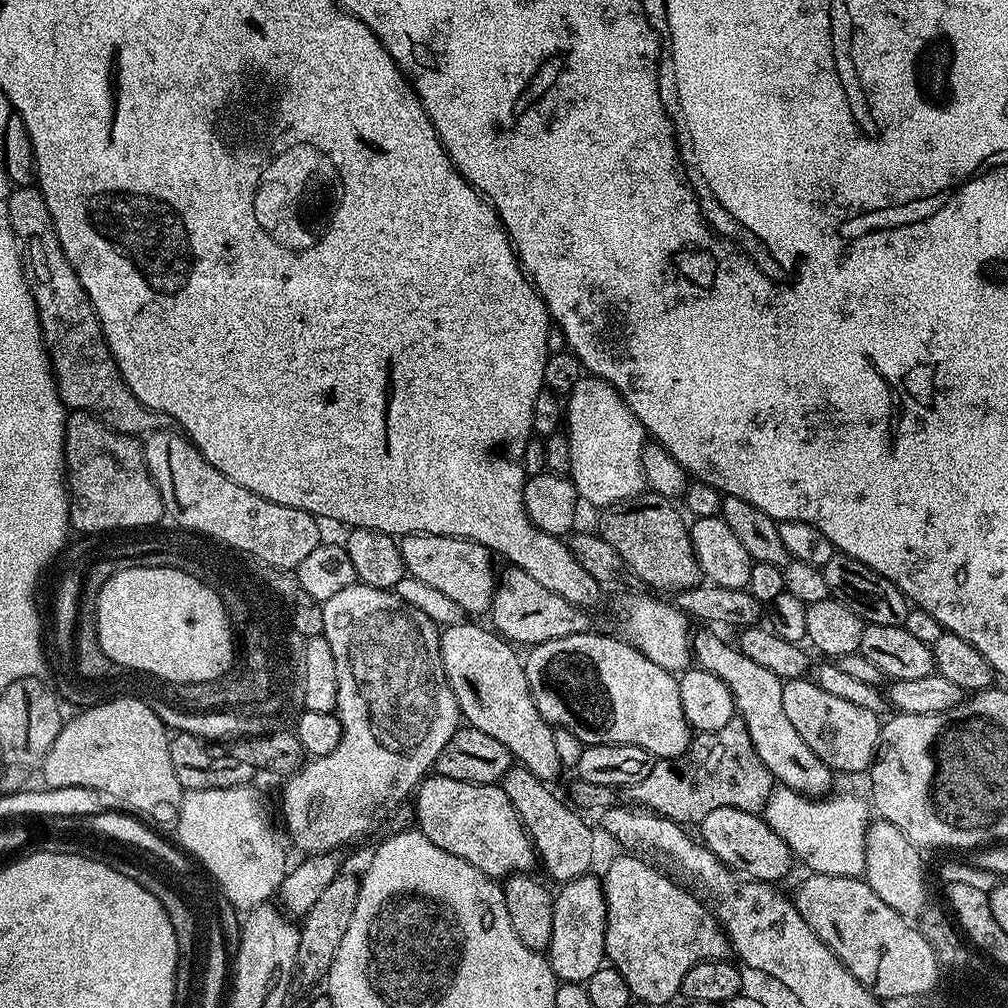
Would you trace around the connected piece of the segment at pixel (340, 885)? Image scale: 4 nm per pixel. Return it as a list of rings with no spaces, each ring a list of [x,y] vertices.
[[[354,875],[336,876],[320,897],[310,906],[299,925],[298,958],[296,959],[296,976],[304,984],[316,984],[327,977],[330,966],[334,962],[334,954],[338,954],[338,946],[342,946],[342,938],[350,927],[350,914],[354,914],[354,902],[360,889],[359,879]]]

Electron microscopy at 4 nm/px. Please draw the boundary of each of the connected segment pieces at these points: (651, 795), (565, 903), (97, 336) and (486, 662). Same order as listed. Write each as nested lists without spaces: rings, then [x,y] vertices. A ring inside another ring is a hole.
[[[733,718],[722,726],[722,730],[695,733],[688,741],[688,748],[680,756],[671,756],[665,760],[657,759],[652,765],[650,774],[642,778],[642,782],[627,785],[629,801],[635,802],[641,809],[655,812],[681,826],[699,825],[700,821],[710,814],[710,810],[718,810],[722,806],[730,806],[738,810],[746,810],[757,814],[763,813],[772,793],[774,781],[770,770],[760,764],[758,754],[754,750],[754,742],[750,742],[750,734],[746,726],[738,718]]]
[[[585,874],[565,880],[559,885],[554,896],[554,926],[550,934],[550,946],[547,950],[548,964],[554,970],[557,981],[566,984],[584,984],[605,963],[604,934],[608,907],[604,902],[604,886],[599,875]]]
[[[35,186],[13,187],[8,193],[8,217],[20,245],[28,292],[36,303],[44,348],[48,352],[52,375],[56,377],[56,389],[65,409],[90,412],[105,426],[123,436],[143,438],[150,432],[165,431],[170,424],[168,417],[138,402],[130,386],[126,386],[102,334],[94,306],[82,282],[78,282],[74,266],[66,262],[66,254],[58,242],[50,210],[46,210],[40,189]]]
[[[480,624],[447,625],[440,634],[440,649],[442,650],[442,666],[446,670],[446,678],[450,682],[450,690],[454,690],[454,698],[460,707],[461,717],[471,727],[490,734],[490,738],[498,738],[506,750],[523,767],[533,772],[538,779],[552,782],[560,772],[560,748],[556,745],[553,725],[548,724],[538,714],[538,706],[534,706],[534,698],[530,694],[530,686],[526,682],[524,661],[518,655],[517,649],[503,636],[497,634],[491,627],[483,628]]]

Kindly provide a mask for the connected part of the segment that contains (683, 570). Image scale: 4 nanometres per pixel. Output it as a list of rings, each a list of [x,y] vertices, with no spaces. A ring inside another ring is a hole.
[[[641,494],[611,504],[600,513],[599,535],[614,546],[635,579],[637,576],[652,587],[649,589],[660,594],[685,592],[702,580],[696,555],[692,552],[689,525],[679,511],[676,513],[672,509],[672,504],[667,496]]]

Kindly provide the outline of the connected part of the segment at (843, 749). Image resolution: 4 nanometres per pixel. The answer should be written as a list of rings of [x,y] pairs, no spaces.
[[[811,678],[784,681],[782,710],[786,710],[794,730],[798,730],[798,735],[802,737],[802,742],[806,742],[806,746],[810,746],[810,750],[814,750],[814,754],[818,754],[818,758],[822,758],[822,762],[826,762],[826,766],[831,768],[833,773],[867,773],[871,769],[876,746],[880,742],[881,717],[875,716],[870,710],[862,710],[862,706],[854,706],[851,702],[836,697],[835,694],[826,694],[826,690],[819,688],[816,681]]]

